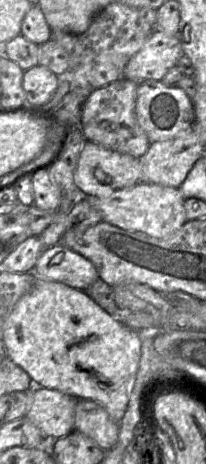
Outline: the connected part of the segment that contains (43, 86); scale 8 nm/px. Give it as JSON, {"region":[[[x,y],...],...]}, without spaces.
{"region":[[[36,65],[24,71],[22,87],[26,104],[43,105],[55,93],[60,77],[47,67]]]}

